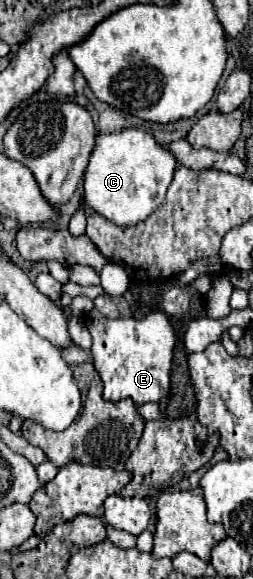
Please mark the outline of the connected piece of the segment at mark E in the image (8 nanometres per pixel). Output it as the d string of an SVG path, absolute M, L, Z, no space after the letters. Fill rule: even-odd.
M92 309L84 317L84 325L90 331L94 345L94 369L104 383L104 399L120 401L132 399L136 405L158 403L170 391L170 367L172 351L176 343L174 329L162 311L150 313L144 319L108 319Z

